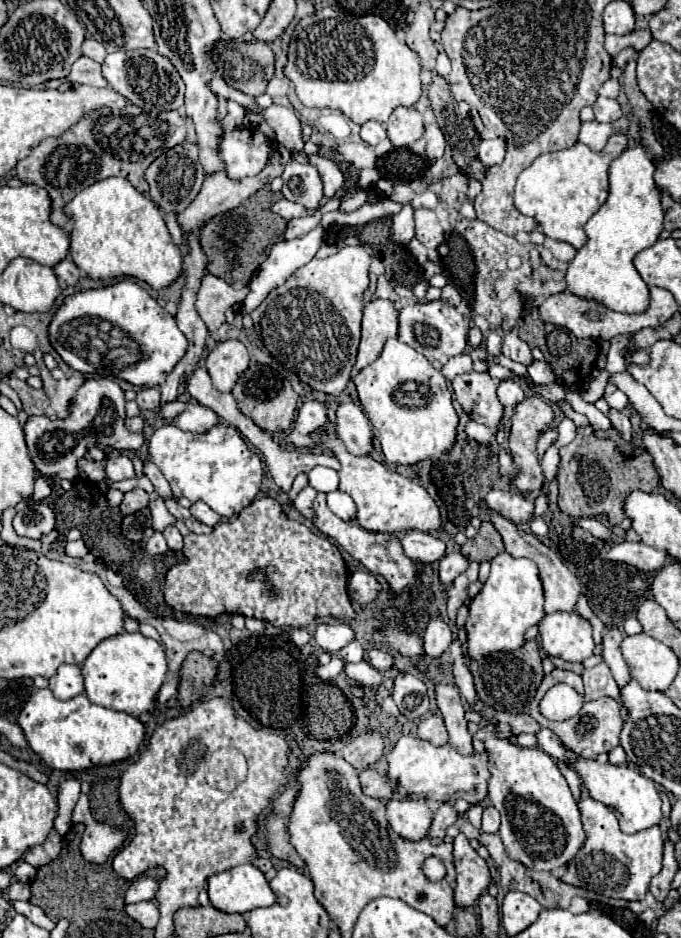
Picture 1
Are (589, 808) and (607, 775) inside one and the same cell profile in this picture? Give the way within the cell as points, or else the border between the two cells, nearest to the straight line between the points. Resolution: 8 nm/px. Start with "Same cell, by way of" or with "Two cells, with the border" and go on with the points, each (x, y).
Two cells, with the border (582, 783), (586, 785), (587, 791), (594, 800), (603, 802), (614, 811), (620, 830), (624, 834), (637, 834), (652, 828), (652, 826), (659, 826)

